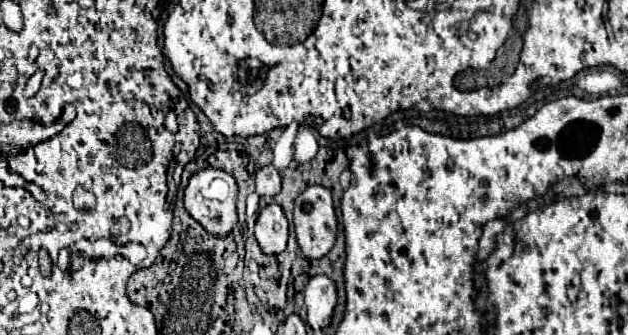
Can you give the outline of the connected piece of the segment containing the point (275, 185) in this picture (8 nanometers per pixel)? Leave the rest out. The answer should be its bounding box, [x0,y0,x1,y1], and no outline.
[255,165,281,197]

